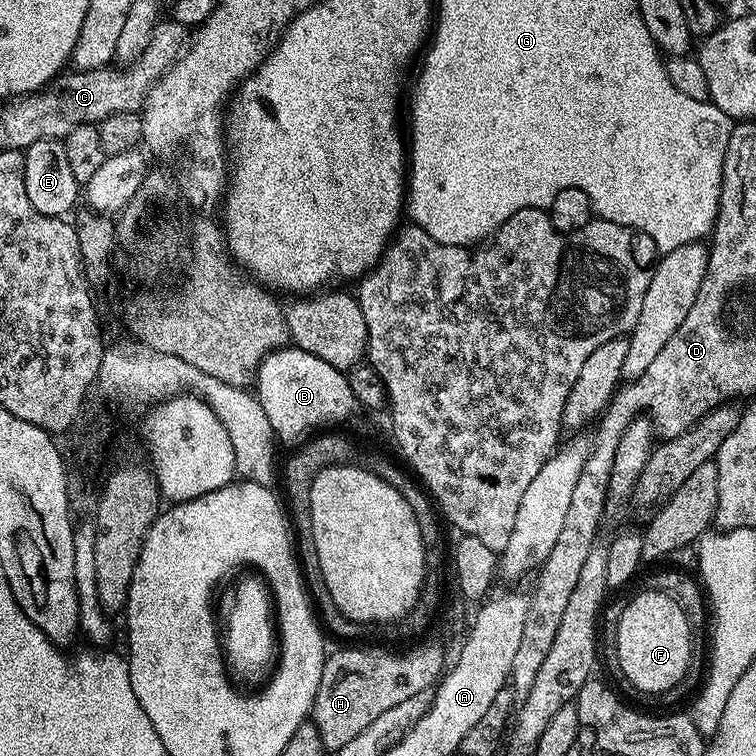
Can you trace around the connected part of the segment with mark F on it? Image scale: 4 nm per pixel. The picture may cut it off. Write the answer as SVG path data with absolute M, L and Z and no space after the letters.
M643 590L620 612L620 621L616 624L616 660L624 671L624 676L640 692L668 692L688 672L692 664L692 627L682 614L682 606L661 592Z

